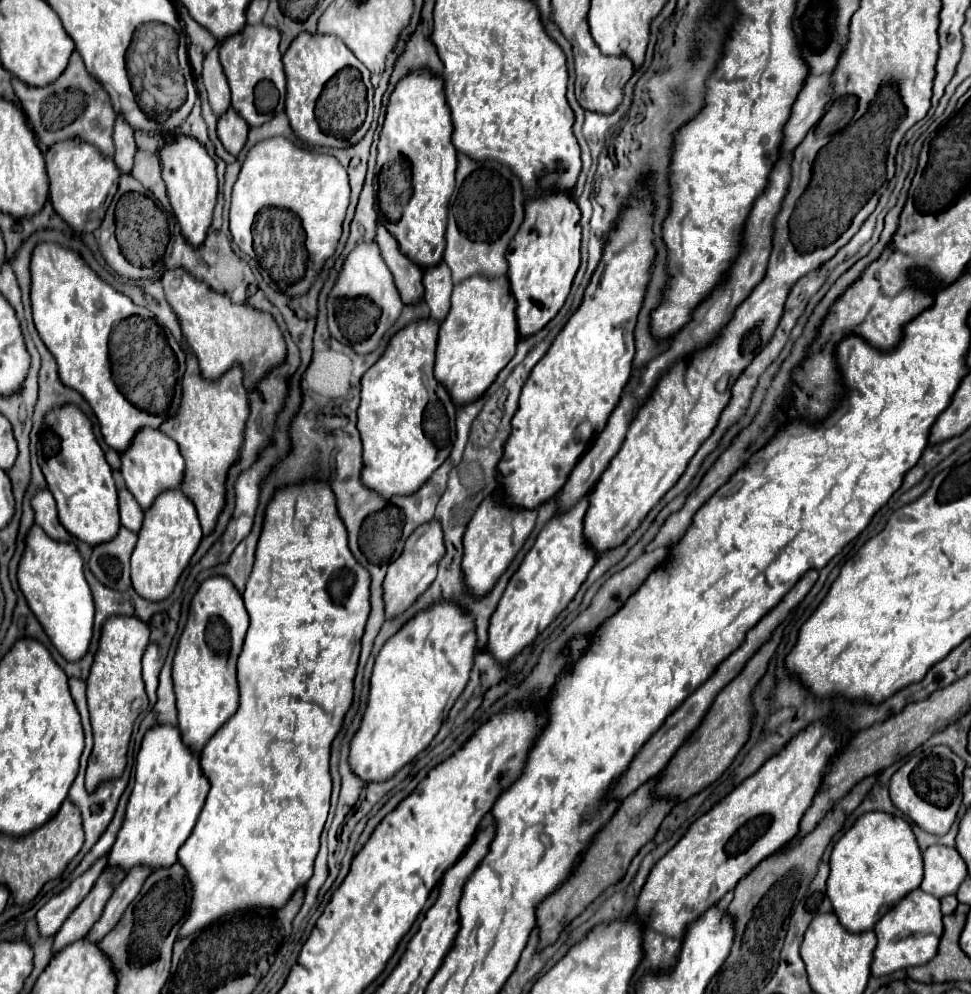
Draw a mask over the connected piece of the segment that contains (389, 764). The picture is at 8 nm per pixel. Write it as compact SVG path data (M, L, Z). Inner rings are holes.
M440 601L420 611L384 643L370 679L368 709L350 747L356 775L390 779L430 745L470 679L474 653L474 617L452 601Z

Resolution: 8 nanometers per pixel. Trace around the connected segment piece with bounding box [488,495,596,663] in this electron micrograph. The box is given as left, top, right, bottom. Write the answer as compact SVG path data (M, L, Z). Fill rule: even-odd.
M584 495L570 511L554 515L542 527L532 549L526 553L522 565L512 575L488 629L488 653L492 653L500 663L512 661L558 617L562 609L566 609L584 583L588 571L594 567L596 551L586 543L582 527L586 509L588 495Z

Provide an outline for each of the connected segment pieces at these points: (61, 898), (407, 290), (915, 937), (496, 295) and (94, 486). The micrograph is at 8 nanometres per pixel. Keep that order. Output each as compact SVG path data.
M102 855L100 859L96 859L88 871L84 871L78 879L74 879L64 891L50 897L48 903L36 913L38 927L44 937L54 935L62 927L64 919L68 919L68 915L74 911L76 903L80 903L80 899L84 899L84 895L88 895L88 891L92 889L92 883L96 883L100 869L104 869L106 863L108 863L108 855Z
M378 221L376 225L376 243L380 247L382 259L386 261L388 269L394 275L396 287L400 291L400 297L406 305L418 303L424 295L424 287L422 287L422 267L418 267L416 263L412 263L398 247L398 241L394 239L394 235Z
M914 889L874 925L874 933L878 937L870 969L874 977L890 975L898 969L914 965L924 965L928 963L928 959L932 959L932 955L936 955L936 947L940 943L942 935L940 901L922 889Z
M472 275L464 283L454 285L450 313L440 325L434 375L444 383L456 405L470 403L492 385L498 371L512 359L516 341L516 299L510 291L510 281L506 275L498 279Z
M66 403L64 407L54 407L44 415L44 421L50 421L50 433L46 431L46 443L50 443L50 457L44 461L44 429L42 429L42 441L38 449L38 465L42 467L44 479L48 483L50 493L56 499L58 505L58 517L60 523L68 529L68 533L76 535L82 541L88 541L88 545L100 543L100 539L112 539L116 535L116 527L120 527L120 515L118 515L118 491L112 479L112 469L104 459L104 451L100 449L92 425L78 407L72 407L72 403Z

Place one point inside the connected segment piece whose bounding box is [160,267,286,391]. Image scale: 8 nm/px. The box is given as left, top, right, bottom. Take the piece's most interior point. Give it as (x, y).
(221, 333)

